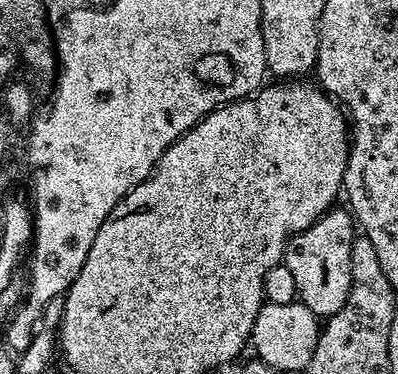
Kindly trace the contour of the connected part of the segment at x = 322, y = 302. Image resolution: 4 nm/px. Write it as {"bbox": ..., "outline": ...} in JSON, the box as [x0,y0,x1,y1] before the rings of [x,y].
{"bbox":[284,206,356,318],"outline":[[[335,206],[303,232],[296,232],[286,241],[284,269],[294,283],[297,299],[312,314],[329,318],[344,306],[352,286],[352,242],[356,235],[354,216],[345,207]]]}

